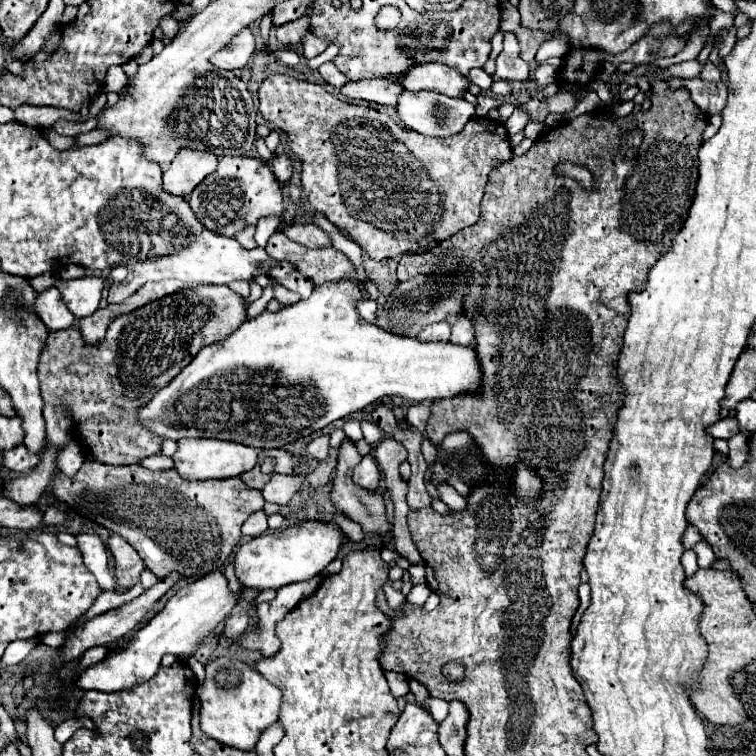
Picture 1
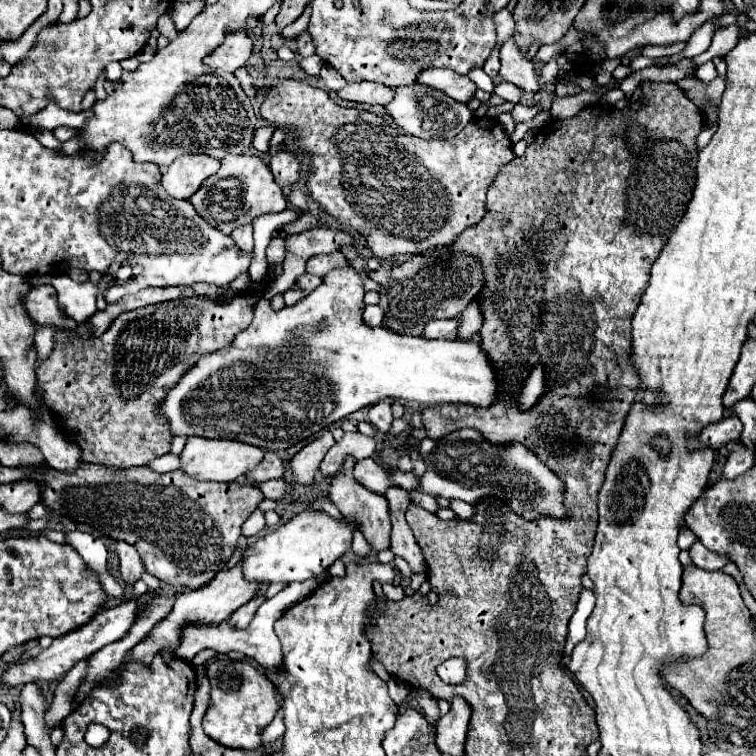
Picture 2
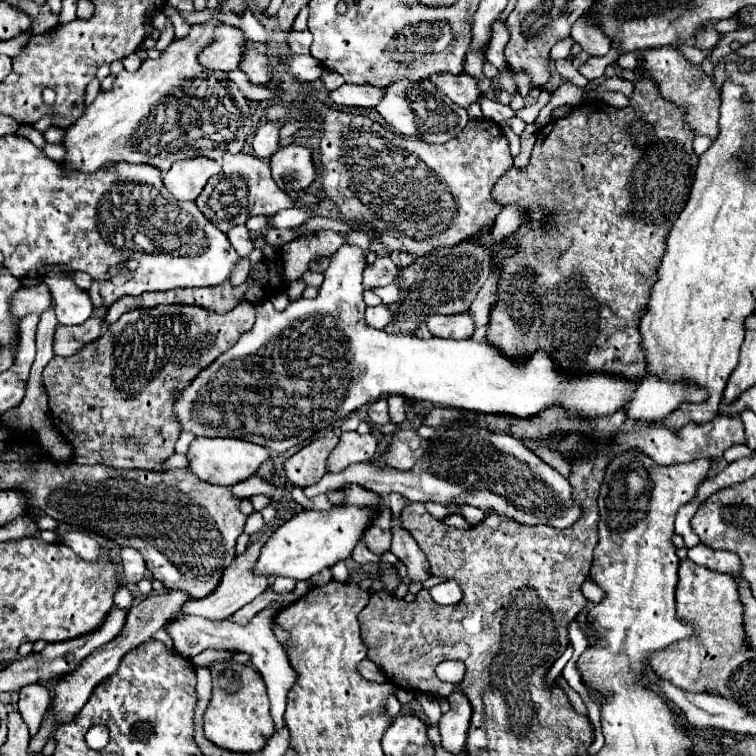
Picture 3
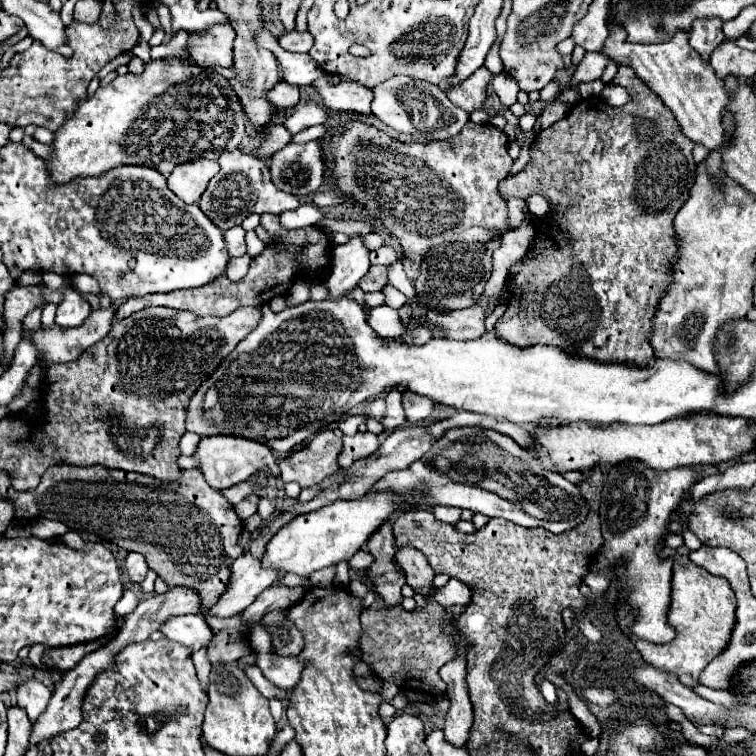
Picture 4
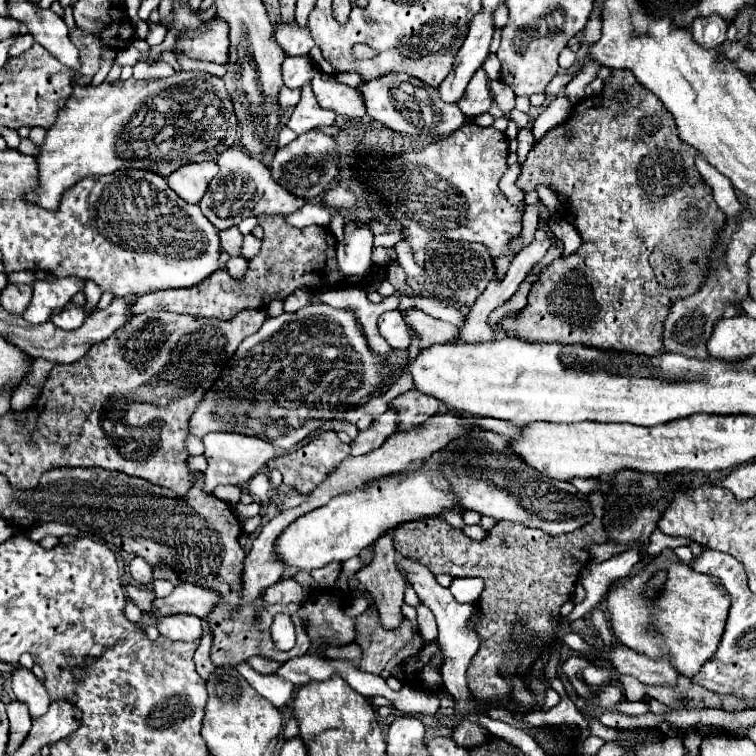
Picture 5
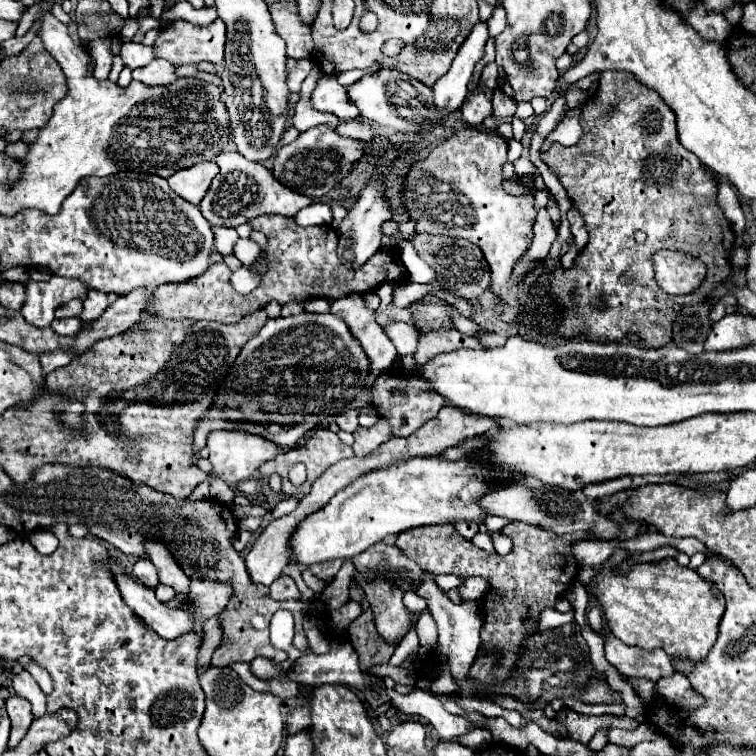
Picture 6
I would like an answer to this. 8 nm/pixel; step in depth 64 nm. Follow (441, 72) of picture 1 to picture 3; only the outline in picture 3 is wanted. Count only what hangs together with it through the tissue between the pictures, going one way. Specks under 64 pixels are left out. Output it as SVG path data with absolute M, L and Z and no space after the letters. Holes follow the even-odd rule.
M460 74L460 76L436 76L436 80L430 80L432 84L436 84L436 88L440 88L454 104L468 108L470 104L478 102L480 98L480 88L478 88L478 80L474 76L468 74Z

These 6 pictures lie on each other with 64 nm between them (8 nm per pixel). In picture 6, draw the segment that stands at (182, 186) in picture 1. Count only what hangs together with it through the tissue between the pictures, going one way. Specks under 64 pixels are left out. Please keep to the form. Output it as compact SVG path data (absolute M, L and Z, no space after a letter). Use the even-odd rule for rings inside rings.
M198 162L190 168L184 168L184 170L178 170L176 174L172 174L168 178L168 184L184 200L188 200L192 204L200 204L200 200L208 192L212 178L218 172L220 170L218 170L216 162Z

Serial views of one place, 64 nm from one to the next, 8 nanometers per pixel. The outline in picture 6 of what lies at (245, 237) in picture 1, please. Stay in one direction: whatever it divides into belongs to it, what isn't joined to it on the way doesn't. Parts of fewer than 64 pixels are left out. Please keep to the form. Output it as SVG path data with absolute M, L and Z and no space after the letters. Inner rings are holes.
M214 226L212 232L214 232L214 248L216 248L220 254L232 254L232 248L234 248L234 244L236 244L236 240L238 240L236 230L234 230L234 228Z

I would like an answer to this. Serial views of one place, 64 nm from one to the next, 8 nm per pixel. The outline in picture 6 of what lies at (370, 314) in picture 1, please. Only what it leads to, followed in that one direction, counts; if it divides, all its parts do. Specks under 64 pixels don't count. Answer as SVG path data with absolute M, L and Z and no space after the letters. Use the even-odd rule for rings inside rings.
M392 322L384 328L384 332L388 334L388 338L392 340L392 344L396 346L400 356L406 354L414 354L416 352L416 344L418 344L418 332L412 324L404 324L404 322Z

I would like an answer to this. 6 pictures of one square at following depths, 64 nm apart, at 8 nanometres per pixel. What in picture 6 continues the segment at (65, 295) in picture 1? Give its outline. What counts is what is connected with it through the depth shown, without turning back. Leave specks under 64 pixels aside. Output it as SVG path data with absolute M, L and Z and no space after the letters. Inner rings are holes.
M64 318L64 320L54 320L50 326L56 334L60 336L72 336L80 330L80 320L78 318Z

